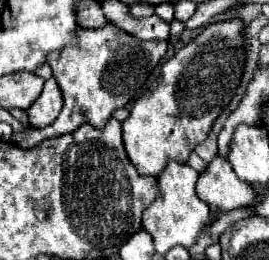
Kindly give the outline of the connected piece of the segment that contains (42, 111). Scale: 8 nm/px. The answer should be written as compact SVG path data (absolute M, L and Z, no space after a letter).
M48 79L44 83L44 89L42 89L40 97L30 105L30 109L26 113L28 113L30 125L34 129L42 129L42 127L50 125L58 117L60 109L62 109L60 87L56 85L54 79Z

